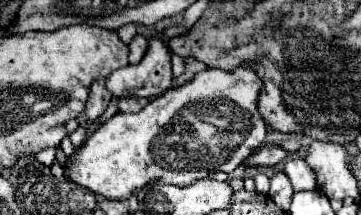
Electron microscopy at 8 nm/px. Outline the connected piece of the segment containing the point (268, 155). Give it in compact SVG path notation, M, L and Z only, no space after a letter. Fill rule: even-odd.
M266 144L266 146L262 146L256 154L248 156L248 158L242 162L242 166L246 166L246 168L252 168L252 166L276 166L276 164L284 162L286 154L288 154L288 152L282 150L280 146L276 146L276 144Z

